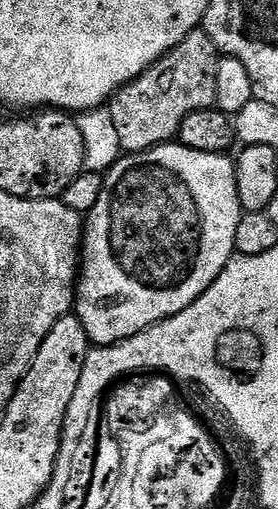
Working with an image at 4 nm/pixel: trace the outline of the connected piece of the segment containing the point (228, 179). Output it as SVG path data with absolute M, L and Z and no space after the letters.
M179 141L164 143L134 155L122 154L117 163L105 175L105 186L108 188L95 201L95 209L87 212L83 223L83 258L79 264L79 278L77 280L77 298L75 300L75 314L80 319L83 329L87 333L90 344L99 347L110 347L127 337L135 337L135 333L147 330L173 315L178 315L187 309L203 292L211 286L223 273L223 269L233 258L237 246L235 245L235 229L239 229L242 217L239 189L237 188L237 165L228 154L207 153L199 149L187 149Z

